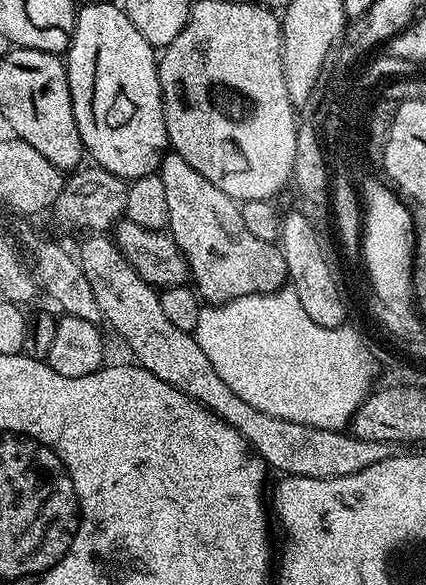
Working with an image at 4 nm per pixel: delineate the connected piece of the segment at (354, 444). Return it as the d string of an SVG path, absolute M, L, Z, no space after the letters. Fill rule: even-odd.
M92 232L80 246L78 261L80 271L90 280L90 292L94 292L94 300L100 309L100 317L112 325L112 330L128 345L128 350L133 354L135 361L142 368L154 372L158 380L166 380L174 388L186 392L198 404L202 404L210 412L214 412L222 421L230 424L238 433L247 440L249 447L254 451L255 457L264 461L265 467L281 470L281 475L310 476L311 478L337 478L350 476L354 472L362 472L362 468L370 468L370 464L378 464L387 458L393 458L401 453L402 446L398 442L379 442L378 440L362 440L355 438L351 432L314 428L306 424L294 424L290 420L278 420L274 416L266 416L266 412L258 412L246 400L239 398L230 388L226 388L226 380L214 372L214 364L206 360L206 352L198 348L195 337L189 331L170 324L170 320L162 312L162 304L157 287L151 286L138 272L134 272L132 265L122 256L116 247L115 241L107 233Z

